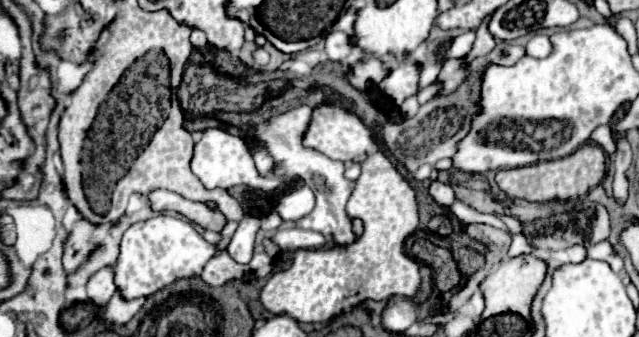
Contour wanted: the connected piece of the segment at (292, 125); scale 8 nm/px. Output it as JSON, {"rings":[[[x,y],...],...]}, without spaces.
{"rings":[[[298,106],[286,114],[280,114],[276,118],[270,118],[264,126],[252,130],[252,136],[258,138],[260,142],[268,144],[270,154],[274,156],[276,162],[276,174],[278,176],[288,176],[288,178],[302,178],[306,186],[310,186],[316,194],[316,210],[312,210],[308,216],[300,218],[296,222],[298,228],[304,230],[314,230],[320,234],[332,234],[336,244],[350,244],[354,242],[356,234],[352,234],[352,218],[346,216],[346,202],[352,196],[352,186],[356,186],[354,180],[348,180],[344,176],[344,164],[330,160],[328,156],[304,148],[302,134],[308,128],[312,108],[310,106]]]}

